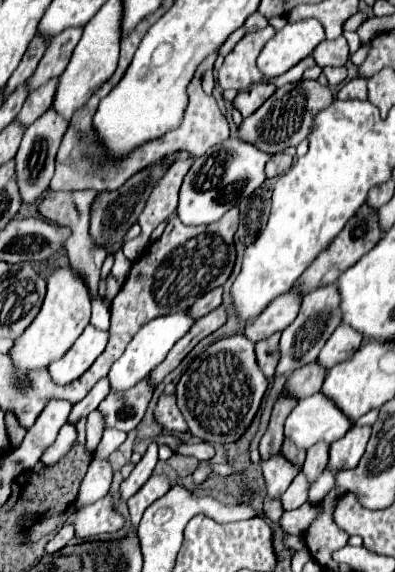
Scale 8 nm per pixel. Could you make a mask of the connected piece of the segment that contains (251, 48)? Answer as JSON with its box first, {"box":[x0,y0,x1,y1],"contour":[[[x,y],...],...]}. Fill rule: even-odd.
{"box":[217,26,275,90],"contour":[[[271,26],[259,30],[259,32],[249,32],[245,34],[237,46],[225,56],[223,66],[217,70],[217,84],[221,90],[245,90],[257,82],[265,80],[265,74],[259,72],[255,60],[265,46],[265,42],[275,34]]]}

